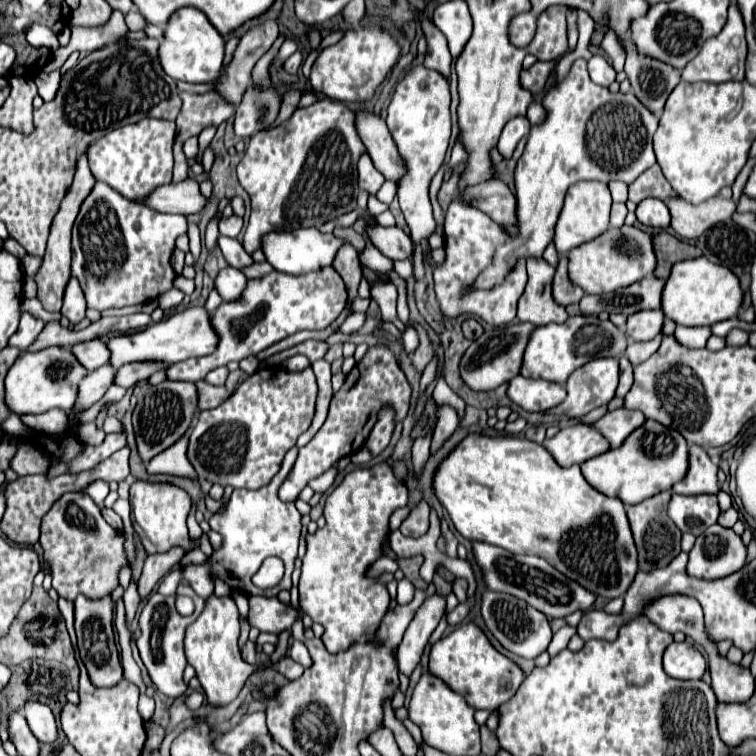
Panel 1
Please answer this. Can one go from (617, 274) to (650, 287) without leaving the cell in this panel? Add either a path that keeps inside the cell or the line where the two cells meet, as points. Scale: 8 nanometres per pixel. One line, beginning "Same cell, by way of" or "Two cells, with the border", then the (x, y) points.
Two cells, with the border (586, 293), (594, 295), (611, 293), (619, 288), (625, 288), (625, 286), (630, 286), (635, 282), (642, 281), (643, 278), (654, 275)

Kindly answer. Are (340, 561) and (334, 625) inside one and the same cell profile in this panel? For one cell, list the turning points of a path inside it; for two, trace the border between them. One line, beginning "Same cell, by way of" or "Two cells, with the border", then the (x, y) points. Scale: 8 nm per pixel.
Same cell, by way of (326, 566), (331, 602), (337, 616)

